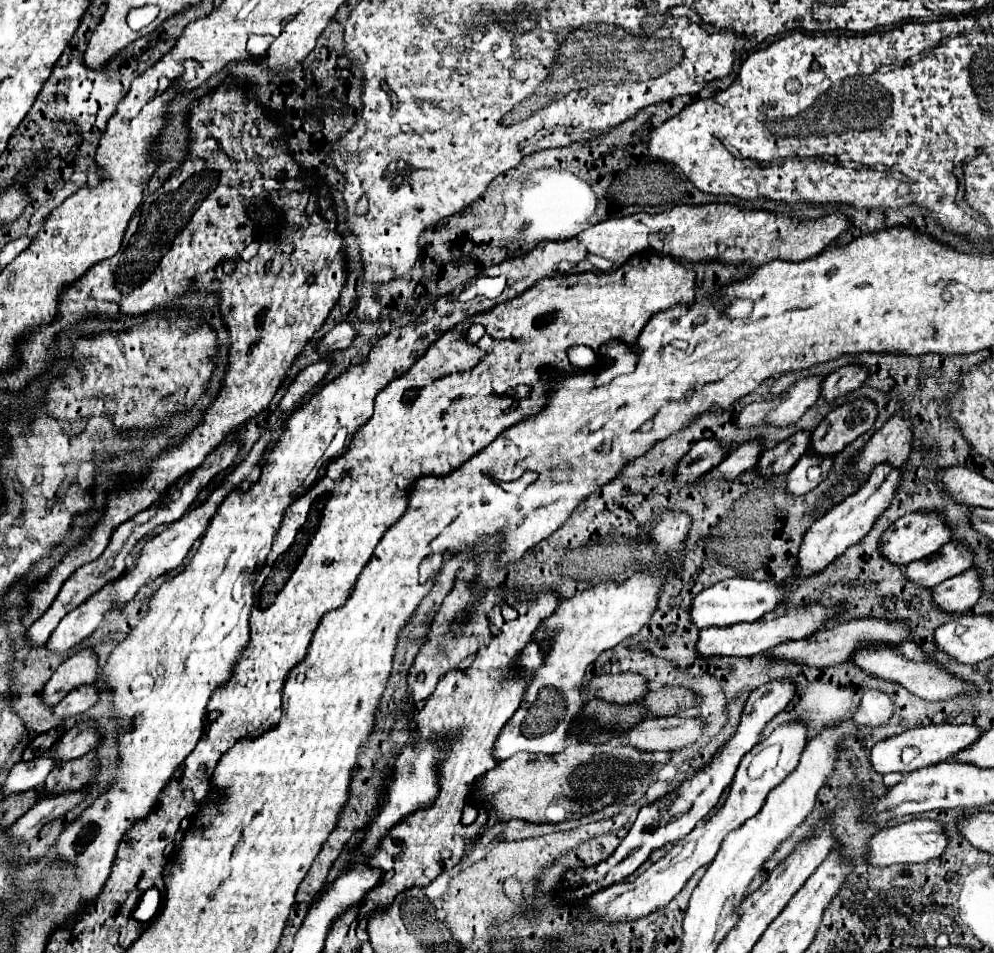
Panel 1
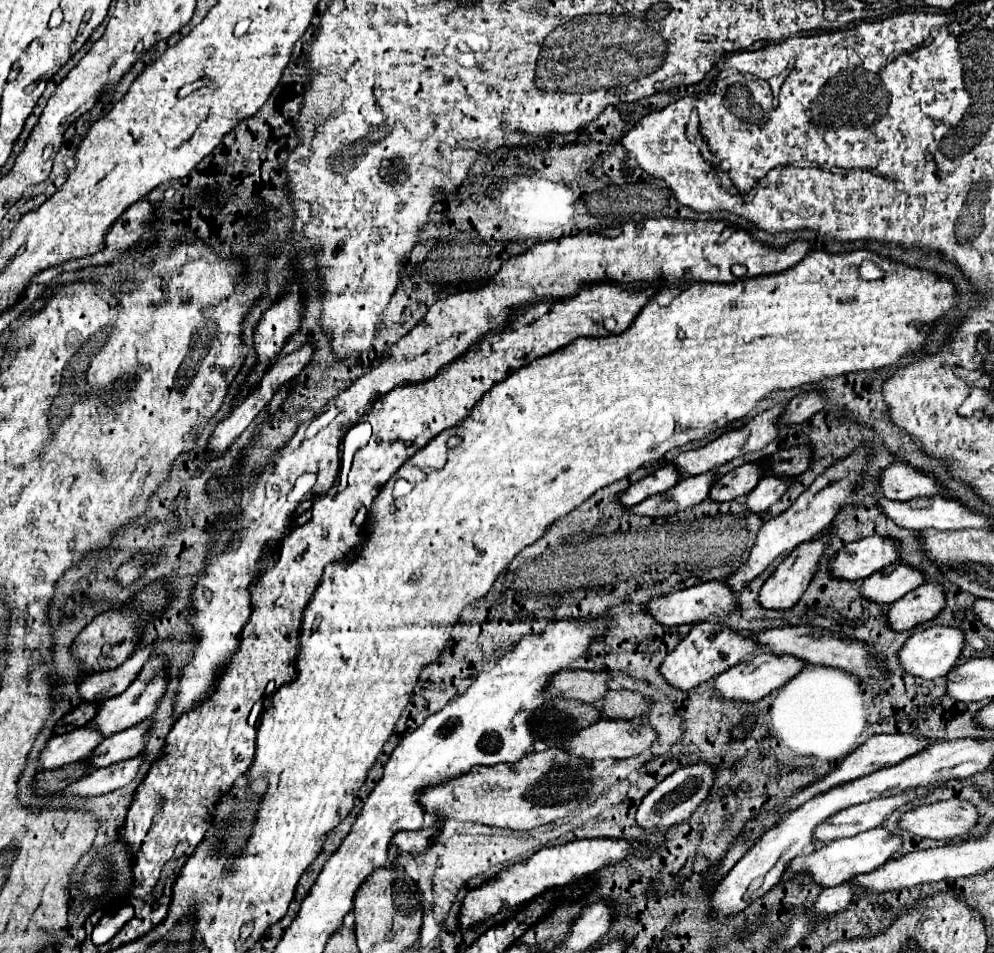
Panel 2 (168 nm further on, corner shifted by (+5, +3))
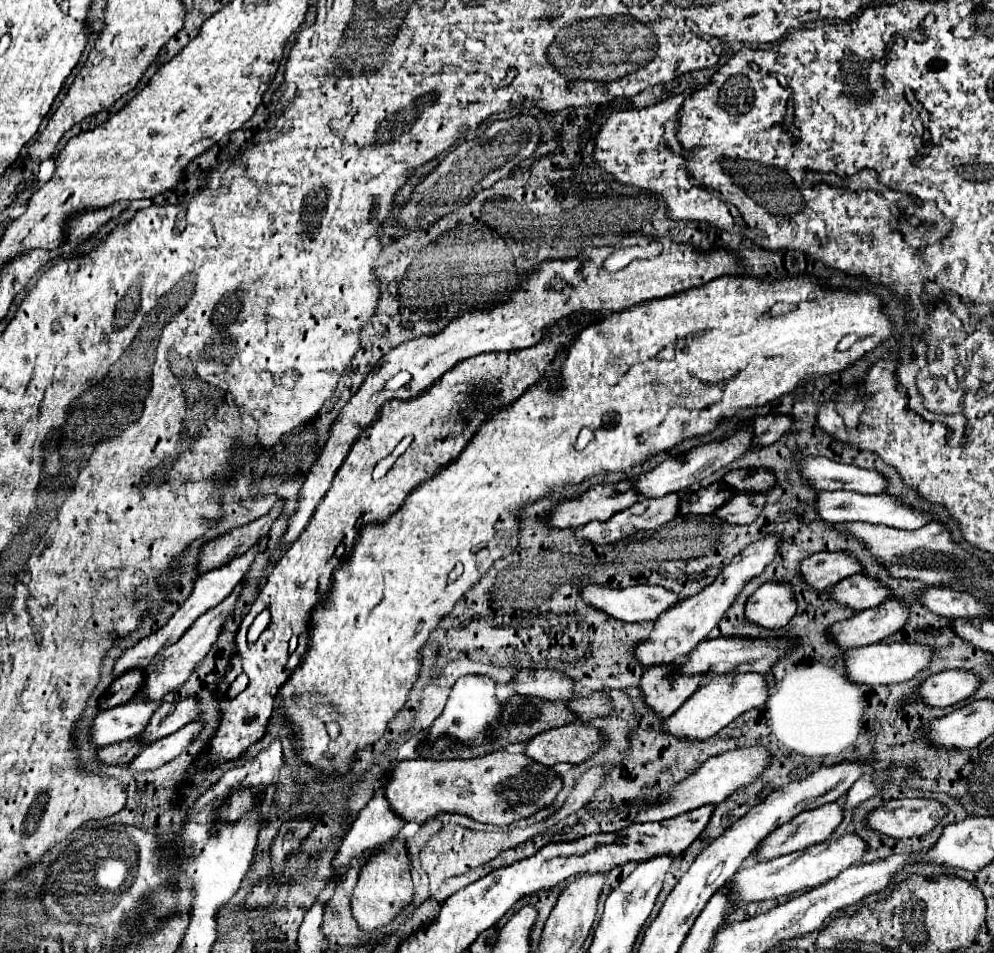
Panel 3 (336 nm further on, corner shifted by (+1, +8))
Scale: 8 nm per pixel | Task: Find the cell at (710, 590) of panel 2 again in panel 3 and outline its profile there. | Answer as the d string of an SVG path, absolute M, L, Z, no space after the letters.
M587 585L583 591L585 603L607 611L621 621L657 621L669 607L675 607L683 597L659 585L635 585L627 589L607 589Z

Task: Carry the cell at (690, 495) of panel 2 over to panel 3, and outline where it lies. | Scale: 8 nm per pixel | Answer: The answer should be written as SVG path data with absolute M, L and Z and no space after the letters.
M669 493L663 497L645 497L641 503L619 511L607 521L591 521L577 531L577 537L589 539L599 545L613 543L617 539L627 537L639 529L655 529L679 515L683 493Z

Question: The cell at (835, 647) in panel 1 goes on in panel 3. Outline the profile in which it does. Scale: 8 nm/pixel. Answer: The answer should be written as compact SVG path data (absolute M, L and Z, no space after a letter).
M733 673L733 675L715 675L707 685L697 689L669 719L665 719L663 729L687 739L707 739L719 733L725 725L729 725L733 719L737 719L741 713L751 711L755 707L761 707L767 701L769 687L767 687L767 675L759 673Z

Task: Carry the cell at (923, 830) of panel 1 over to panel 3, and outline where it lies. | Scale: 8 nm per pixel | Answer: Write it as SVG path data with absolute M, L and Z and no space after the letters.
M845 833L841 837L831 837L823 843L811 845L807 849L801 849L801 851L795 851L789 855L781 855L781 857L775 857L769 861L761 861L761 863L755 863L751 867L743 867L729 881L731 899L737 905L743 905L743 903L751 903L751 901L777 899L783 895L803 893L803 891L821 887L827 881L835 879L847 867L861 863L861 859L865 857L867 851L869 851L867 841L863 841L857 833Z

